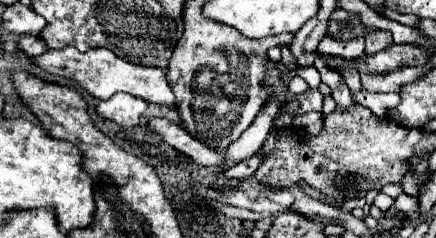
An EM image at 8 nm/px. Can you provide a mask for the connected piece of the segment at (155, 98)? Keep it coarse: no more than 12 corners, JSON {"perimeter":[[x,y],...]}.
{"perimeter":[[46,50],[32,58],[98,100],[126,92],[174,108],[162,68],[112,50]]}

